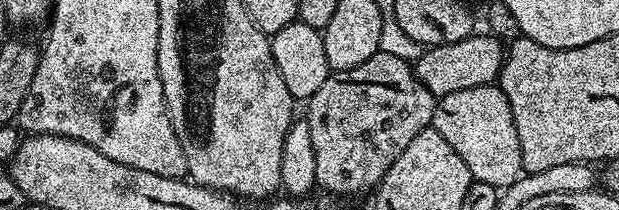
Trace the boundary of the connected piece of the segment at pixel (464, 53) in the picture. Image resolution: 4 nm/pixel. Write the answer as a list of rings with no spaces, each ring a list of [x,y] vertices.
[[[471,35],[458,42],[429,46],[413,62],[414,75],[434,98],[452,95],[452,91],[468,91],[468,87],[493,85],[497,82],[498,73],[502,70],[502,62],[506,59],[507,50],[503,42],[493,35],[478,37]]]

